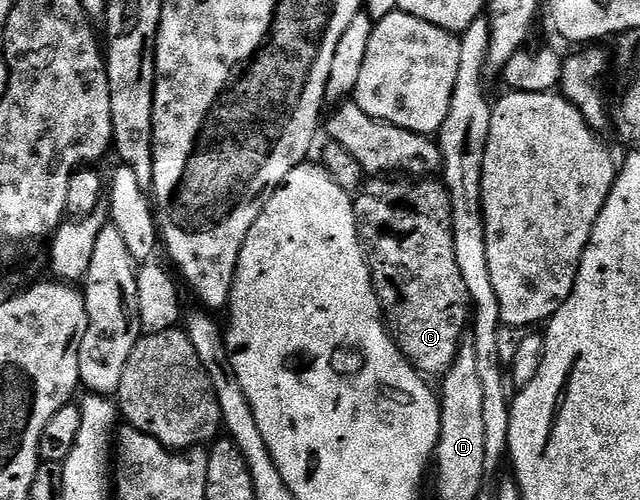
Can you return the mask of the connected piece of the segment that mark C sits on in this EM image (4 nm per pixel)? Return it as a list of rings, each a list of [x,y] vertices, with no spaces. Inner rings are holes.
[[[437,178],[370,180],[356,193],[353,209],[387,327],[422,376],[444,377],[471,324],[467,282],[455,262],[449,191]]]

